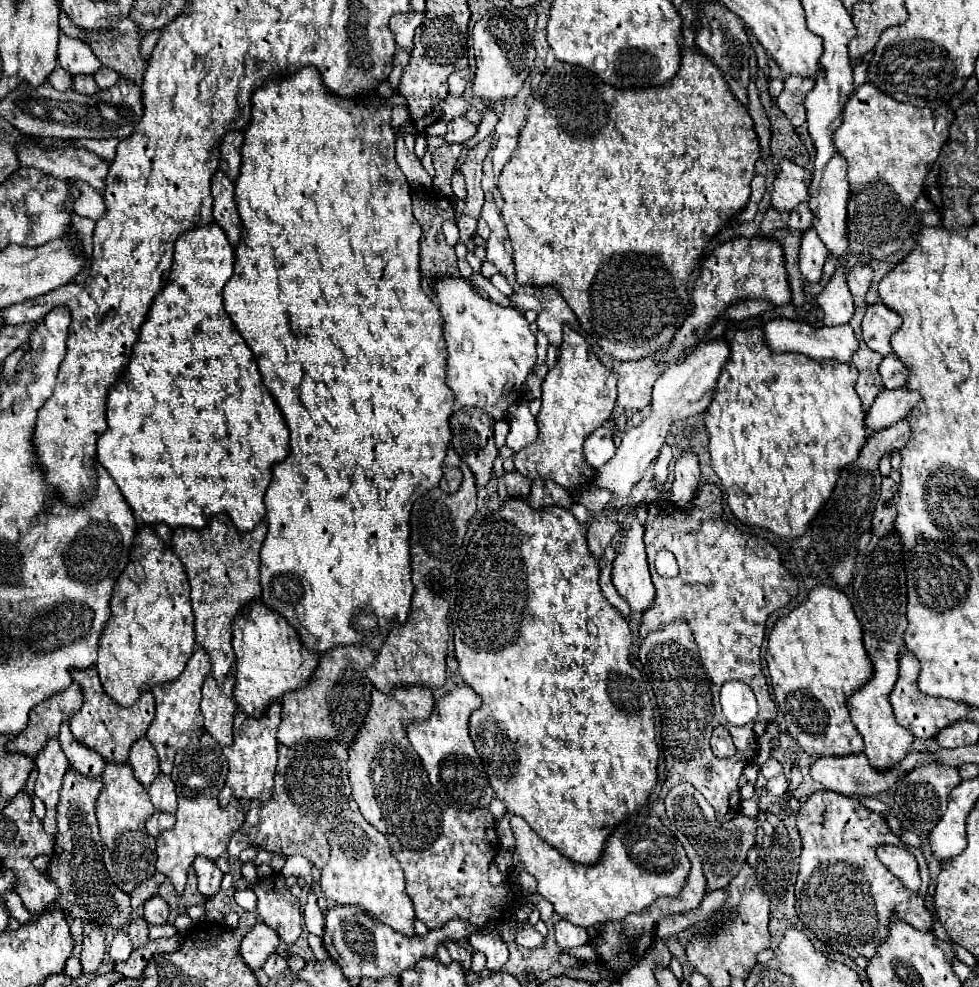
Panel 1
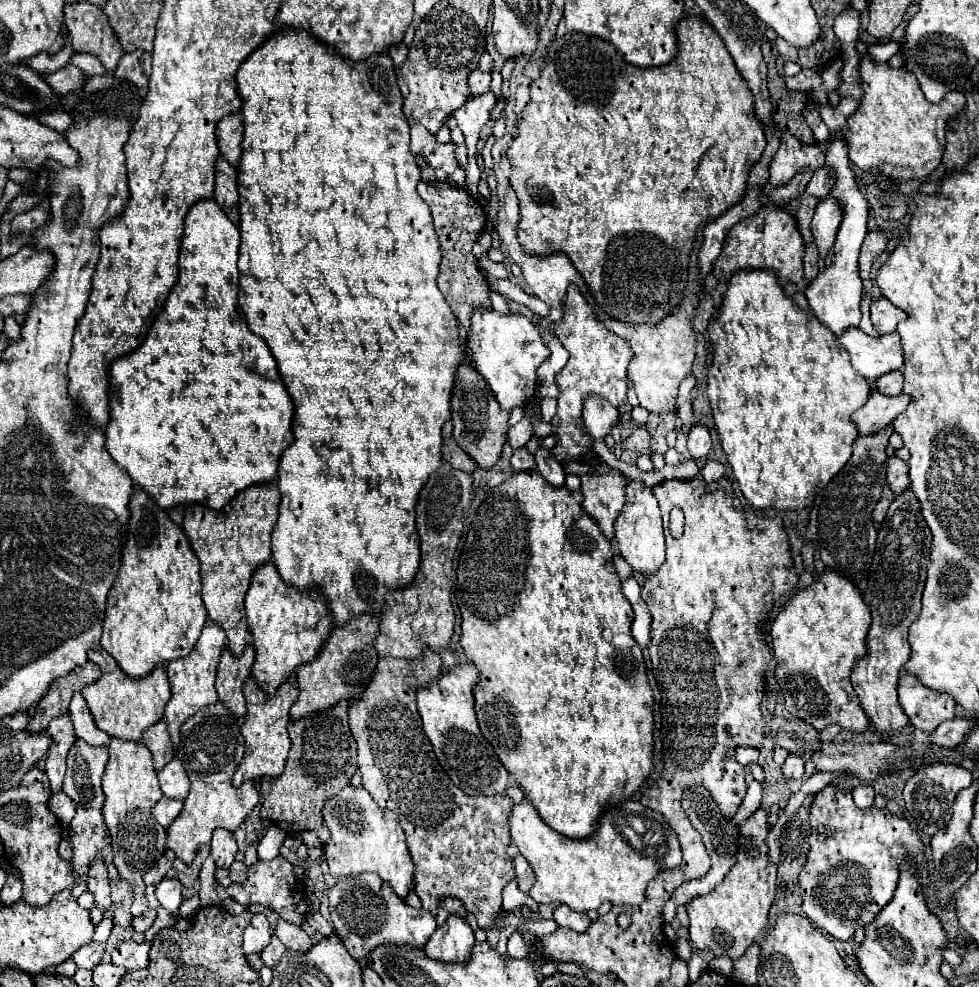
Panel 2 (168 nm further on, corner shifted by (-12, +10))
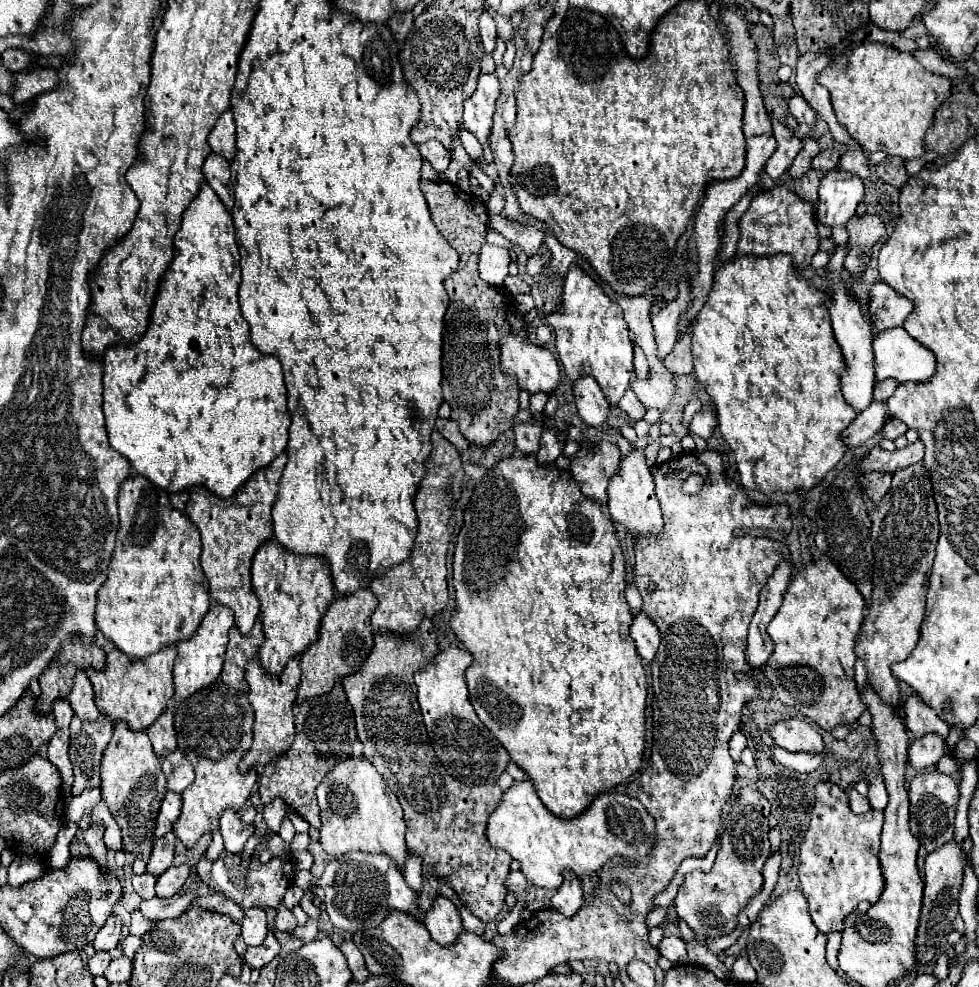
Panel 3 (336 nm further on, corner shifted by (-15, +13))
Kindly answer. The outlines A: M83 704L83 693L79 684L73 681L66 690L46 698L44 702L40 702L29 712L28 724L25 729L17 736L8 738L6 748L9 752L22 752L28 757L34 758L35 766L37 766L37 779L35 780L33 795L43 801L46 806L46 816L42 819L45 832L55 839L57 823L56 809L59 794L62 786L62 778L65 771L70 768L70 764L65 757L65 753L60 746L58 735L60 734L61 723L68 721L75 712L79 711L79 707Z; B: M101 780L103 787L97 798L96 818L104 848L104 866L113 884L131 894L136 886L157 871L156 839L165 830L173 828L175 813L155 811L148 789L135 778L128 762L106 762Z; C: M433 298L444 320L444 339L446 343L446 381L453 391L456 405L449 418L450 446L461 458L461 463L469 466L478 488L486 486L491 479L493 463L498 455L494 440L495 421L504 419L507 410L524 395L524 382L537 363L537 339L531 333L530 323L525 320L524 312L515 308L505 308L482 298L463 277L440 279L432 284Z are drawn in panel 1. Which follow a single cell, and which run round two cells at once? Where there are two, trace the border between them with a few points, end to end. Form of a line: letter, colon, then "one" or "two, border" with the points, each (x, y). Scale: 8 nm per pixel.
A: two, border (57, 737), (54, 736), (34, 757)
B: two, border (156, 811), (144, 822), (146, 831), (156, 838)
C: two, border (457, 406), (464, 405), (482, 409), (494, 421)

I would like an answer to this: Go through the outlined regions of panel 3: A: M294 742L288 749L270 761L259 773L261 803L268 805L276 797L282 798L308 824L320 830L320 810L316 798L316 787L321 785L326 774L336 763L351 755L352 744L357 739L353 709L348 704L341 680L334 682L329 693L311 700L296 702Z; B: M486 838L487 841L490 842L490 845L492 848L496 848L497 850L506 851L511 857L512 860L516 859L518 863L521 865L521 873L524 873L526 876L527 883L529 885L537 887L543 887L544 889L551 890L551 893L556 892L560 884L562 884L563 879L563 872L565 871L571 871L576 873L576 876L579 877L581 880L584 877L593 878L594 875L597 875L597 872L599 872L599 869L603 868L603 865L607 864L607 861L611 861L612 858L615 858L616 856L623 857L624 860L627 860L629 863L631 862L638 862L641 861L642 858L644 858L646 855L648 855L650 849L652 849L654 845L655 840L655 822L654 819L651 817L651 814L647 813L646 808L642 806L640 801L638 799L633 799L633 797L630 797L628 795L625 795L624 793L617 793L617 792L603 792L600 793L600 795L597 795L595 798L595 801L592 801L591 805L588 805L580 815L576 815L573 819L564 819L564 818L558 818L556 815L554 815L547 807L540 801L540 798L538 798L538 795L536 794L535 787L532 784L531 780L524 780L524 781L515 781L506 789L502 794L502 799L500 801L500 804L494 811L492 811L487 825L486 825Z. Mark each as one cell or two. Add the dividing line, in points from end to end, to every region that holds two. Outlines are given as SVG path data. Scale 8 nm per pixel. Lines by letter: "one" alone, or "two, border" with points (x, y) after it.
A: one
B: one

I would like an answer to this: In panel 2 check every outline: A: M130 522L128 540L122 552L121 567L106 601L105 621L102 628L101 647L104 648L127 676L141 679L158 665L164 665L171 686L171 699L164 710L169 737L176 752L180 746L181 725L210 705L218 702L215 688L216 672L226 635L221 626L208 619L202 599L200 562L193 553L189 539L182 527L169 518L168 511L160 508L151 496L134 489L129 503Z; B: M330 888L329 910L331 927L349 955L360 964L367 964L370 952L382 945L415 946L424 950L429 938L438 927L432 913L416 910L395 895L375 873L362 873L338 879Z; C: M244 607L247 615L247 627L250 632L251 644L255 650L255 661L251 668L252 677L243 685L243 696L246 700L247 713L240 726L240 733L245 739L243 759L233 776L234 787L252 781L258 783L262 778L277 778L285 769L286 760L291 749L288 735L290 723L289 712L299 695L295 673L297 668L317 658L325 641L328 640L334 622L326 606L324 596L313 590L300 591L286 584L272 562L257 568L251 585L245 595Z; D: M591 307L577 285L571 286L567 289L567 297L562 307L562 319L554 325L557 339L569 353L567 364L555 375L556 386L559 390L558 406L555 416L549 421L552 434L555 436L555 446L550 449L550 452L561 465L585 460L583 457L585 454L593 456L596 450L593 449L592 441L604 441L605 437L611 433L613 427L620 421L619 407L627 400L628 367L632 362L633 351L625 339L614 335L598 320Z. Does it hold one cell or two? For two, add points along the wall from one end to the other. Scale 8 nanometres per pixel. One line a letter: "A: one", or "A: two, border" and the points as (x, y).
A: two, border (208, 619), (190, 651), (182, 657), (172, 659), (165, 666)
B: one
C: two, border (294, 674), (273, 695), (269, 696), (256, 684), (252, 677)
D: two, border (618, 409), (597, 395), (590, 395), (584, 401), (582, 419), (592, 440)

